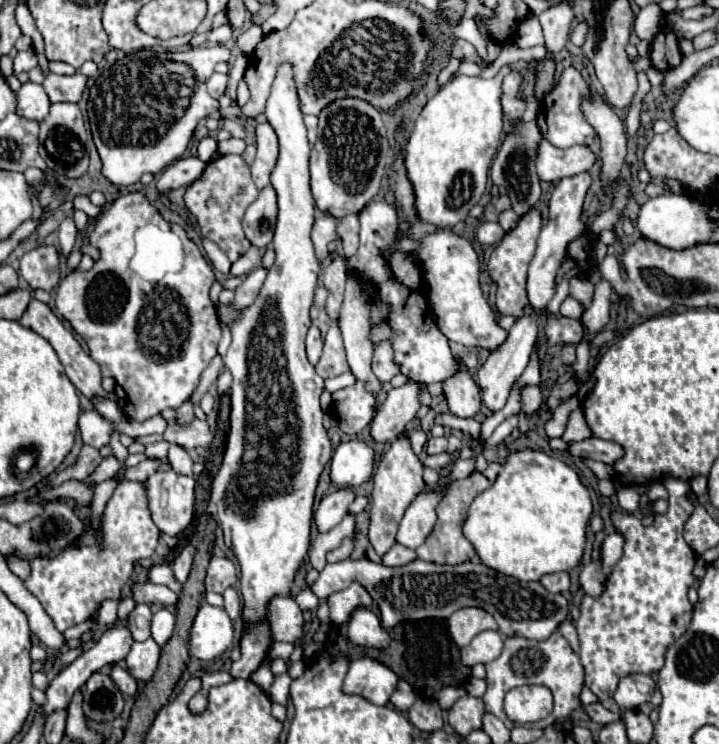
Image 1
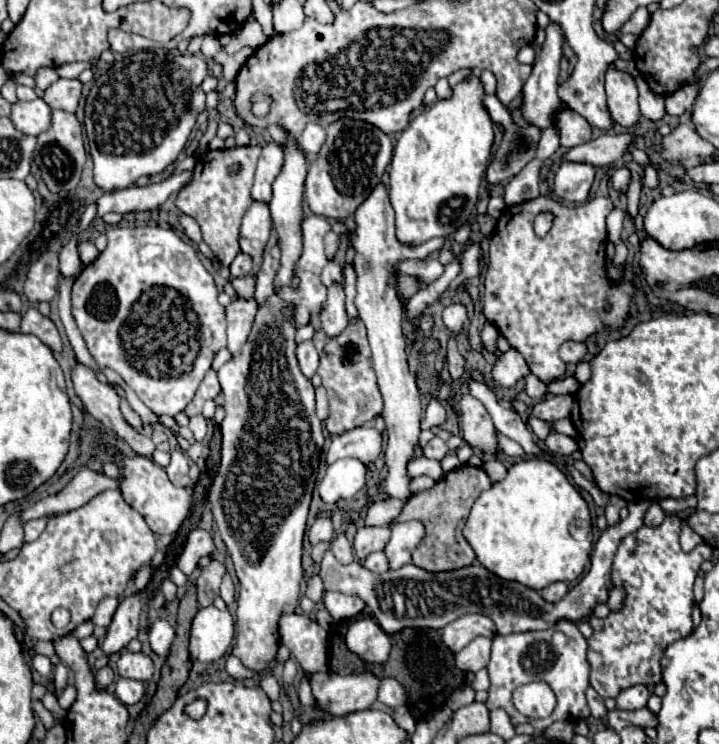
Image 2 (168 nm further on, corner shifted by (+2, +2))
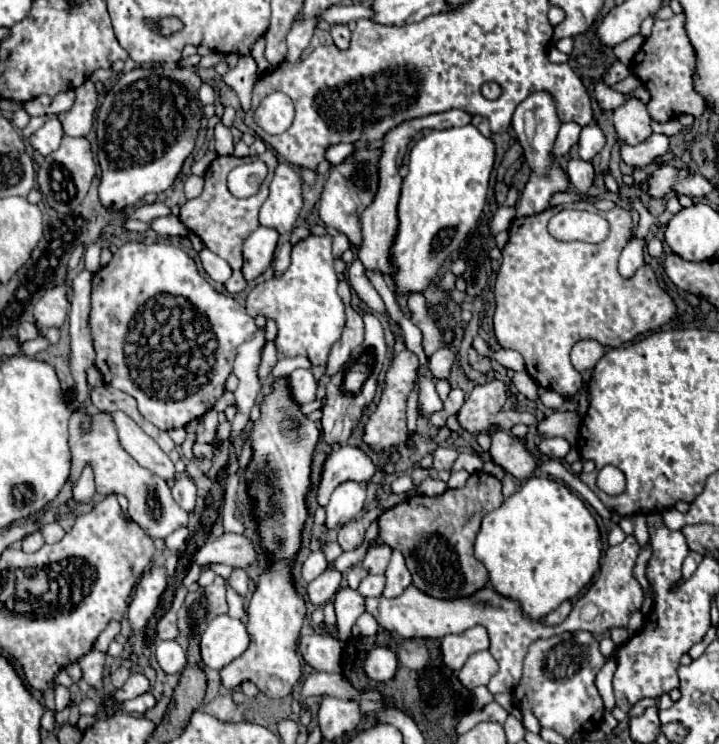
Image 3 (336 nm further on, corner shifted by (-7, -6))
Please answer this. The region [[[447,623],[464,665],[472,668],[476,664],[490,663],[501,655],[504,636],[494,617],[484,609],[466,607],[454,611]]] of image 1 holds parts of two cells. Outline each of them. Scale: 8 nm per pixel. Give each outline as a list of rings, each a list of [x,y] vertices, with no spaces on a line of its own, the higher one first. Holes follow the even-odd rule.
[[[466,607],[454,611],[447,618],[447,623],[450,635],[458,648],[469,645],[473,637],[481,633],[481,631],[499,631],[494,617],[478,607]]]
[[[481,631],[474,636],[469,645],[460,648],[461,661],[472,668],[476,664],[485,664],[494,661],[503,650],[504,636],[499,631]]]

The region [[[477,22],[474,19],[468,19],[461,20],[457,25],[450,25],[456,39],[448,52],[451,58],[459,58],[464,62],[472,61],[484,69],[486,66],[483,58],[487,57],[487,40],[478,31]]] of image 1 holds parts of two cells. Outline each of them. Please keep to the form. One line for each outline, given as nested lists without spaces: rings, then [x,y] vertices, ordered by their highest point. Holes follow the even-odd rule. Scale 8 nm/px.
[[[474,19],[461,20],[461,23],[457,25],[451,24],[452,31],[456,38],[469,41],[469,43],[477,50],[477,55],[480,58],[487,57],[486,44],[487,40],[482,37],[482,34],[478,31],[477,22]]]
[[[456,38],[448,52],[451,58],[459,58],[464,62],[475,62],[483,69],[486,67],[485,63],[483,62],[483,58],[480,58],[480,56],[477,55],[477,50],[469,43],[469,41]]]

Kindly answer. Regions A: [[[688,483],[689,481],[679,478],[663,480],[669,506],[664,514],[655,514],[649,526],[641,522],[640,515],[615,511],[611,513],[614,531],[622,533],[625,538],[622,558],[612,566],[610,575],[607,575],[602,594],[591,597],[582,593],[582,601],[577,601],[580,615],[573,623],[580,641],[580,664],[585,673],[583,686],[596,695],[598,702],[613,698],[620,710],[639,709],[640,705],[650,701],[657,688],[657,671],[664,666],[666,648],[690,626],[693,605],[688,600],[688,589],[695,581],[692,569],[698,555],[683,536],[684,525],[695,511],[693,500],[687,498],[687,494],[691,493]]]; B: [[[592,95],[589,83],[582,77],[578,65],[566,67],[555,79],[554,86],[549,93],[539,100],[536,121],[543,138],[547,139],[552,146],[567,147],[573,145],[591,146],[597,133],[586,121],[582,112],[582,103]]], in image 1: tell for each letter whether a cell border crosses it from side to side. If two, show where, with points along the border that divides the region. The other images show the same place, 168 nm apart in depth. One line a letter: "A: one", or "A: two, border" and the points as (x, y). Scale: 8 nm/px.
A: two, border (655, 677), (646, 672), (630, 672), (617, 683), (613, 697)
B: one

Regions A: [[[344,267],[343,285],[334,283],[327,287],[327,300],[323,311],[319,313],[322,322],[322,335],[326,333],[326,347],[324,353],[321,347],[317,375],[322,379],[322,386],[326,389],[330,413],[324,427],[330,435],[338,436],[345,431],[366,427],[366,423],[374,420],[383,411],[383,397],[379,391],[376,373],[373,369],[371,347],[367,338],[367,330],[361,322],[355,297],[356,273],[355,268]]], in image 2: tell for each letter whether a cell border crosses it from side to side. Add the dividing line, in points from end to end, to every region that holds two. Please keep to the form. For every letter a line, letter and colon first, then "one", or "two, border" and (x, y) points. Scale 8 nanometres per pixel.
A: two, border (343, 285), (344, 305), (348, 323), (338, 334), (326, 339)

